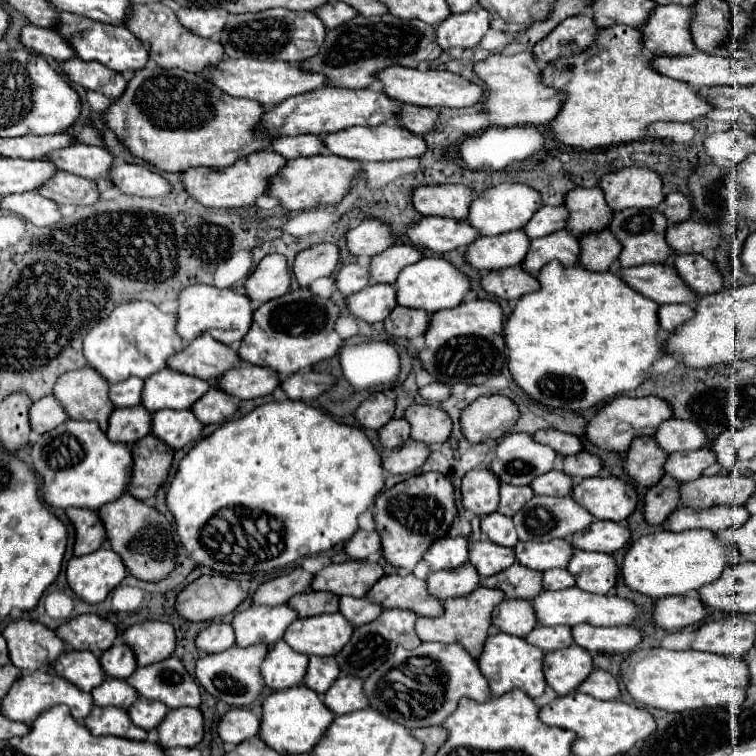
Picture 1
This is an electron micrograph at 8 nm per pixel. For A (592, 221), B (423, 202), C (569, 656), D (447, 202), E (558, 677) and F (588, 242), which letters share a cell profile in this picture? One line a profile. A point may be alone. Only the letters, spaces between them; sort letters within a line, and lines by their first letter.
A
B D
C E
F

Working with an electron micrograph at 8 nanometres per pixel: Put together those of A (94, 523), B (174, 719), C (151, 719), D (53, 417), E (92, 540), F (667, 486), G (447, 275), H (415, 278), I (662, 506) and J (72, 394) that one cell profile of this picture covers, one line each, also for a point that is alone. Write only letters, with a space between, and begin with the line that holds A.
A E
B
C
D
F I
G H
J

